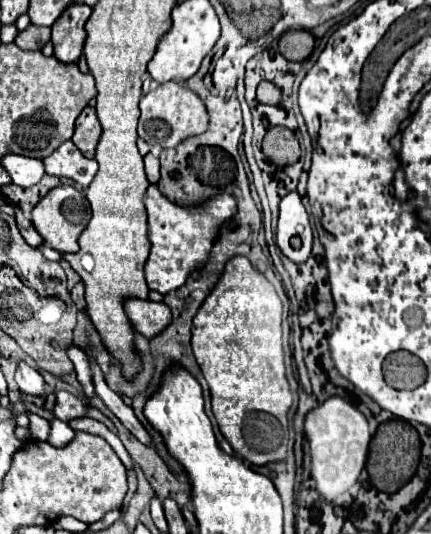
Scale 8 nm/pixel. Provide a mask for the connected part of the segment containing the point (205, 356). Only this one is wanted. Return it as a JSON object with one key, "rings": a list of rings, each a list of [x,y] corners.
{"rings":[[[237,255],[225,263],[217,285],[193,317],[193,353],[211,389],[213,415],[223,437],[253,465],[279,461],[287,453],[287,411],[293,399],[283,365],[281,309],[281,299],[275,287],[251,265],[251,261],[247,261],[247,257]]]}

